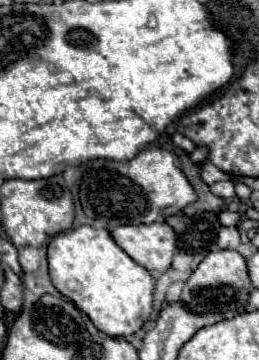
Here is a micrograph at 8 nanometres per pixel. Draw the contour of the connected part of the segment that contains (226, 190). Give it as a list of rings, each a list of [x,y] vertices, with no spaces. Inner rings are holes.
[[[218,181],[210,187],[210,191],[222,199],[232,199],[236,193],[234,193],[234,185],[230,181]]]

